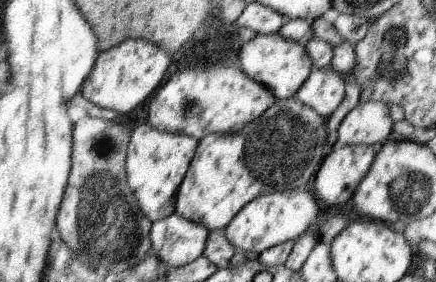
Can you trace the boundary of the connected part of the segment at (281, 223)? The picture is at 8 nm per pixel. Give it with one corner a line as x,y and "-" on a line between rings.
298,188
289,192
274,192
255,197
250,203
245,204
224,230
226,239
238,252
252,251
259,255
272,246
297,240
310,230
316,215
318,205
312,193

